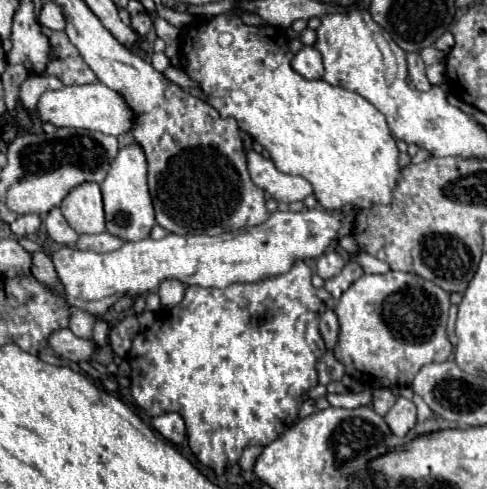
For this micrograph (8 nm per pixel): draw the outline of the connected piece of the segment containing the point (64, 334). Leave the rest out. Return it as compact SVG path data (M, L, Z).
M60 329L60 331L52 333L52 337L50 337L50 347L52 347L62 359L68 359L68 361L74 361L74 363L90 361L92 355L94 355L94 351L96 351L94 341L76 337L70 329Z

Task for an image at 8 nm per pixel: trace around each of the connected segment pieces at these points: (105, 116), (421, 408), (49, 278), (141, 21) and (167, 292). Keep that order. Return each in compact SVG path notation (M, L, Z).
M92 83L92 85L74 85L74 87L62 87L52 93L44 93L40 97L40 105L36 109L36 115L42 121L54 123L56 127L80 127L80 129L90 129L90 131L100 131L106 135L122 135L132 131L136 113L126 105L126 99L108 89L102 83Z
M418 395L413 396L413 401L417 408L417 422L421 423L432 415L431 409Z
M34 251L34 253L30 253L30 257L32 257L32 267L30 267L32 275L38 281L42 281L44 285L48 285L50 289L56 289L58 293L62 293L60 283L56 281L56 269L54 269L50 257L44 251Z
M146 11L134 15L134 17L132 17L132 27L136 29L136 33L138 33L140 37L144 37L144 35L152 29L152 19L150 19L150 15L148 15Z
M166 279L158 287L158 295L160 295L162 305L170 309L170 307L174 307L174 305L178 305L182 301L184 285L180 281L176 281L176 279Z

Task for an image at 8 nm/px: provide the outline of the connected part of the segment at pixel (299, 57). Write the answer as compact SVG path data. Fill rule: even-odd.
M304 47L300 53L296 53L292 67L306 79L320 79L324 75L322 55L316 47Z

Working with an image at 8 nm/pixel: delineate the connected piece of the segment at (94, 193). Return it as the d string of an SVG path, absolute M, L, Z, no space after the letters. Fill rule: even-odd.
M82 183L74 187L60 205L62 215L80 235L104 233L104 209L98 183Z

